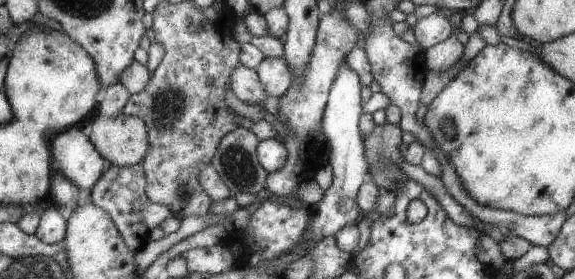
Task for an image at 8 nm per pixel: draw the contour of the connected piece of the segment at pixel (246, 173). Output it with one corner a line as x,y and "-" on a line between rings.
242,127
220,140
210,164
232,193
257,194
265,187
268,173
258,159
259,143
252,130

